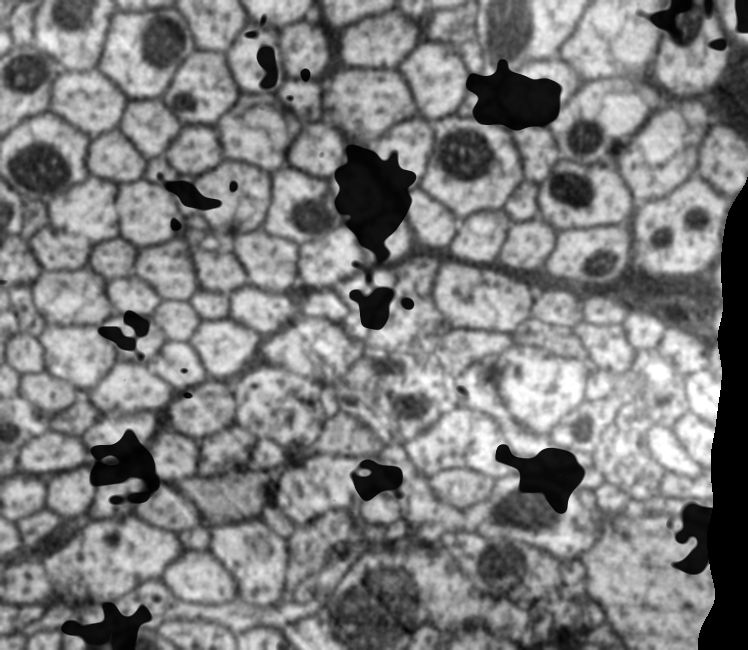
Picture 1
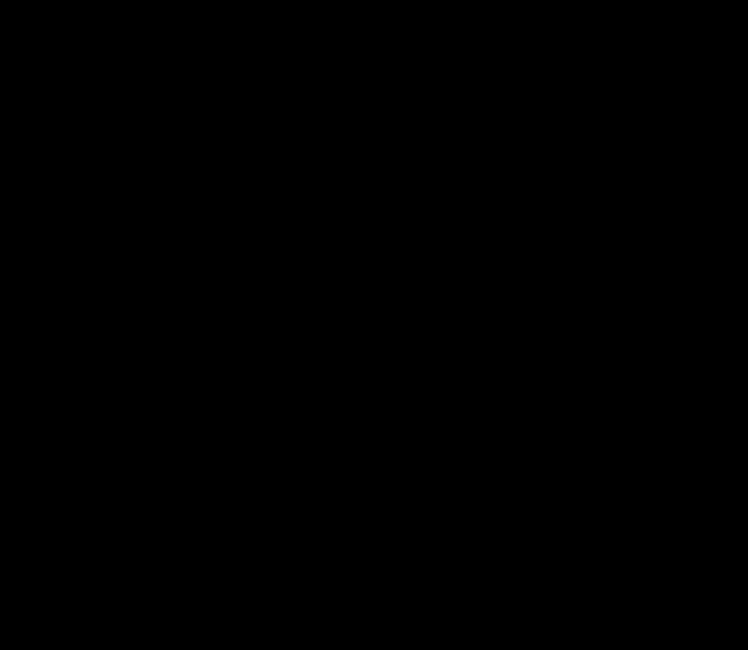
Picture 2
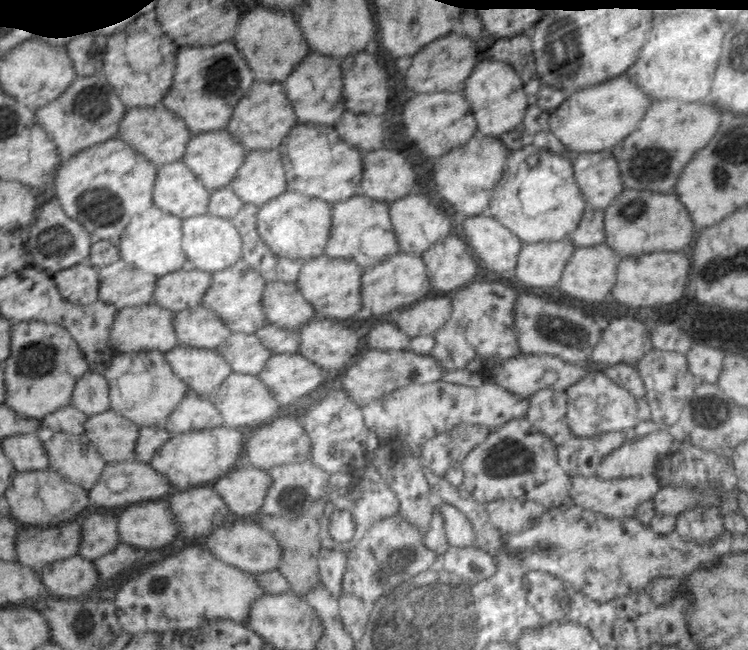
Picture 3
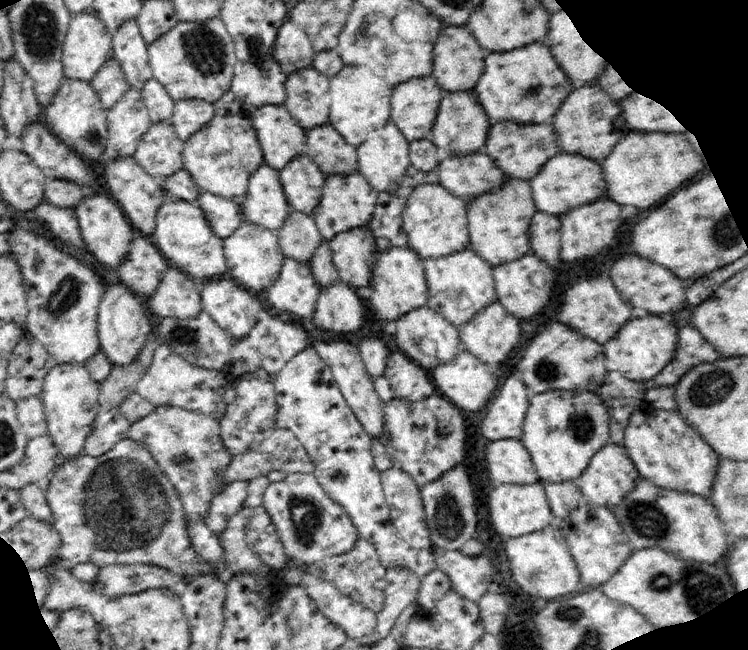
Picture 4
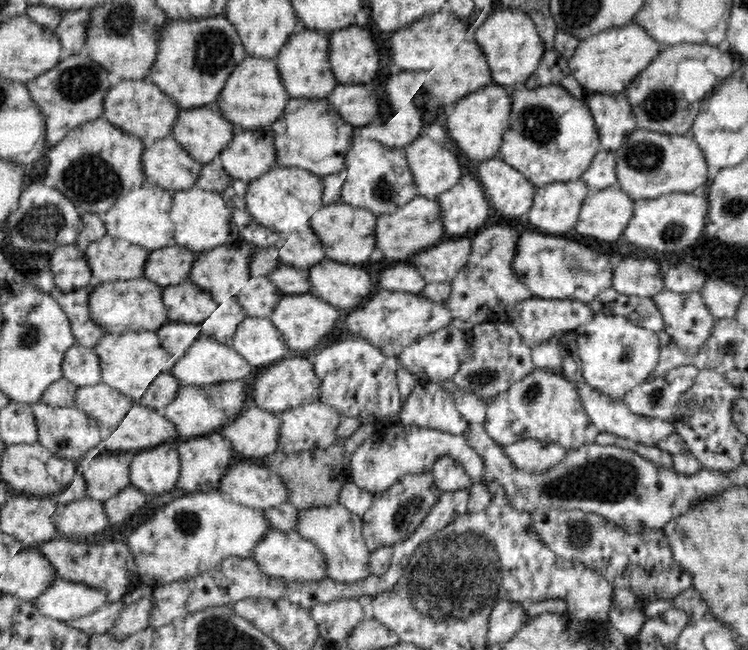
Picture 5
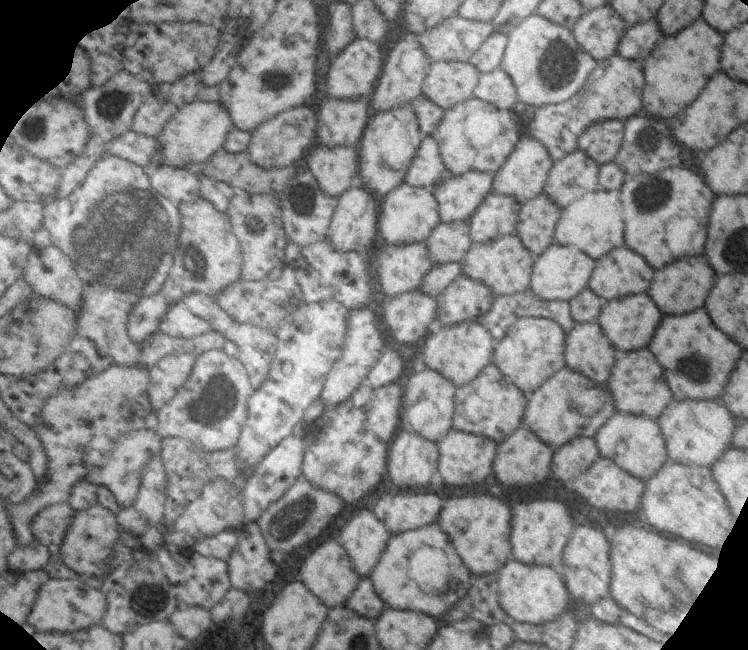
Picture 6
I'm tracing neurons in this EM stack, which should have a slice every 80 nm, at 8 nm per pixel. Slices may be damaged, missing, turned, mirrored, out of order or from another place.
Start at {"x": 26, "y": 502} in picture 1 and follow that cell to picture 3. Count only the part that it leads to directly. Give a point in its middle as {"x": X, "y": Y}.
{"x": 100, "y": 537}

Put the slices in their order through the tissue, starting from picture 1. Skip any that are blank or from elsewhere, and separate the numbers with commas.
1, 5, 3, 6, 4

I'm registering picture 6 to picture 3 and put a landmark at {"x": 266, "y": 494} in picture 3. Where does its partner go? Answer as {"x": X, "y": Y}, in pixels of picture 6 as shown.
{"x": 321, "y": 178}

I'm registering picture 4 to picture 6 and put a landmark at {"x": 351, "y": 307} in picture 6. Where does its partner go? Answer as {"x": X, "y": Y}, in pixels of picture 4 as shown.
{"x": 299, "y": 348}

